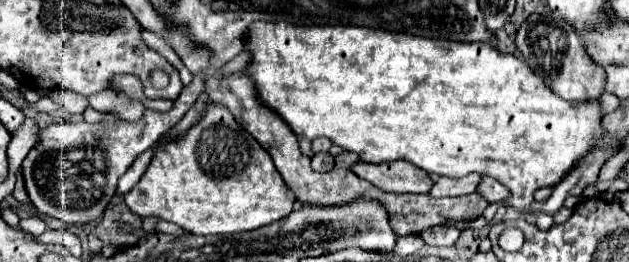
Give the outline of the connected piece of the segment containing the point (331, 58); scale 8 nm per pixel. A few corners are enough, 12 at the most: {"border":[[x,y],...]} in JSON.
{"border":[[253,22],[245,74],[301,140],[527,208],[603,132],[513,54]]}

